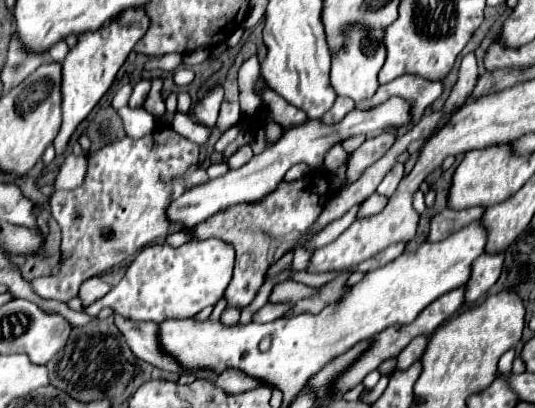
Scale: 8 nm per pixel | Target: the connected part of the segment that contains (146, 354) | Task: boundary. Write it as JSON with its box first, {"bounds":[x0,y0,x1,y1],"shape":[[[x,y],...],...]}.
{"bounds":[115,313,183,375],"shape":[[[115,313],[115,325],[119,327],[121,335],[127,339],[127,345],[131,347],[133,355],[161,367],[165,371],[175,371],[183,375],[183,369],[169,357],[163,355],[159,347],[159,325],[151,321],[133,321],[133,319],[123,319],[121,315]]]}

